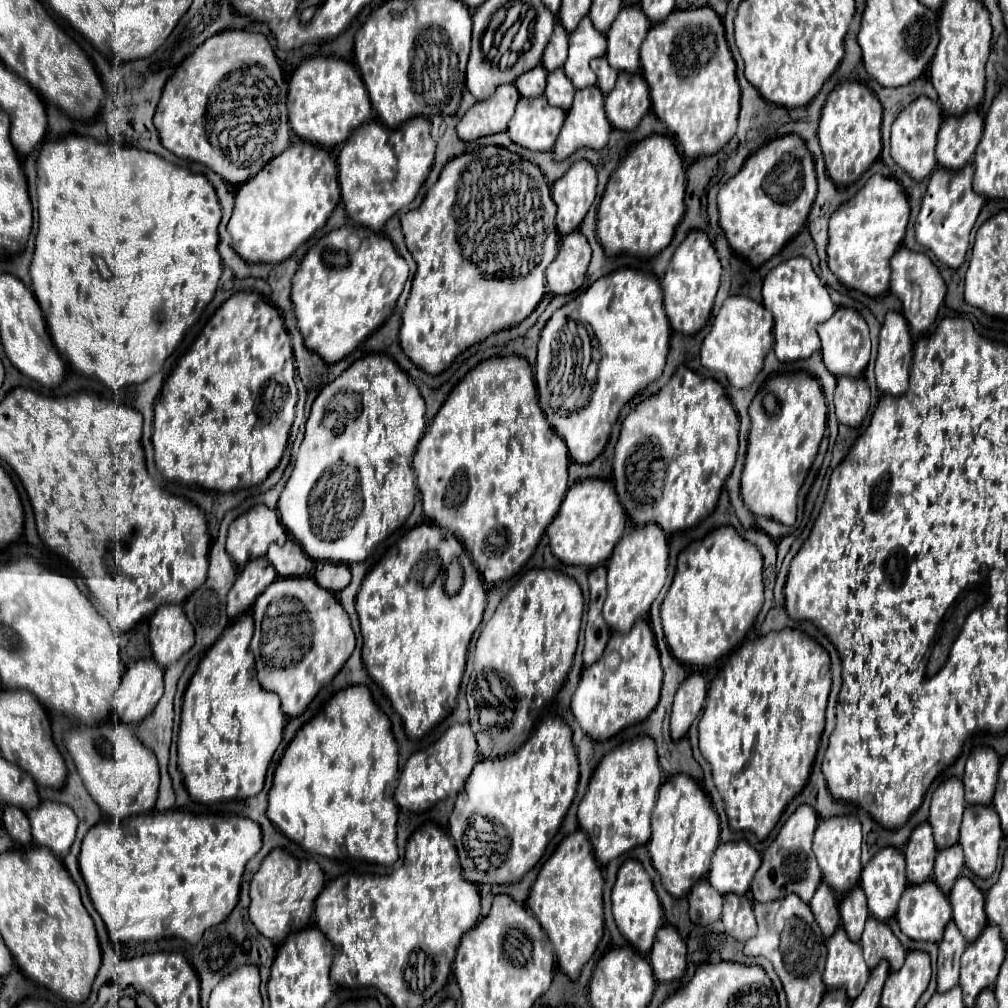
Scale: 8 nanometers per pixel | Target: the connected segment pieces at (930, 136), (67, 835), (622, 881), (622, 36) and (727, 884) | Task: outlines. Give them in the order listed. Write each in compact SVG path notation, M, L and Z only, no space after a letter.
M918 97L896 117L892 125L892 159L916 181L922 181L936 169L936 157L934 157L934 147L936 147L936 135L942 123L942 109L930 101L928 97Z
M44 801L28 811L28 819L36 845L52 849L56 857L64 857L70 851L78 819L68 805Z
M626 861L616 877L614 889L612 889L612 913L616 919L616 925L624 939L638 951L648 953L652 949L652 941L656 935L656 929L662 925L662 905L658 901L658 895L654 891L654 885L644 871L644 867L638 861Z
M640 5L624 7L616 21L612 23L612 29L606 33L608 37L608 63L616 71L628 71L636 73L640 69L638 61L638 49L648 33L652 23L640 9Z
M746 841L722 843L712 857L708 883L722 895L746 895L760 861L760 853L756 853Z

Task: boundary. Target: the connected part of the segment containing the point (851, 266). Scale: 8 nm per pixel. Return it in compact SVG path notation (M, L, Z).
M872 175L866 185L830 217L828 265L838 281L868 297L878 297L890 287L890 257L902 245L910 219L904 189L884 175Z

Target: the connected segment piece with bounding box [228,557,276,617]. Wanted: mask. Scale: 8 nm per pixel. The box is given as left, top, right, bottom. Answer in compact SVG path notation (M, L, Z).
M266 557L248 561L244 571L240 571L236 583L228 593L228 615L238 617L252 609L256 597L276 579L276 571Z

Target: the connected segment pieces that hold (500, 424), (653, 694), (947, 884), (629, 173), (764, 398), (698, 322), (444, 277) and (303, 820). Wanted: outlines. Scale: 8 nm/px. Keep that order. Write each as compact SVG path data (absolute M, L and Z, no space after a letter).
M508 355L508 357L492 357L482 361L478 367L474 367L448 395L448 399L444 401L444 405L440 407L440 411L436 413L434 421L430 423L426 435L422 437L422 441L418 443L414 461L412 461L412 469L416 475L416 483L418 489L422 493L422 505L424 505L424 515L440 525L442 529L454 533L456 537L460 537L460 541L464 543L466 551L470 553L478 573L482 575L482 579L486 583L496 583L502 579L510 579L512 575L516 575L520 571L520 567L532 557L544 529L552 523L552 517L556 517L558 507L564 501L564 493L568 489L568 449L566 443L550 429L540 405L538 405L538 393L536 393L536 383L534 383L534 375L532 369L528 365L528 361L524 357L518 355Z
M638 619L626 635L612 633L608 649L620 653L620 665L614 671L608 671L604 667L604 659L600 659L584 669L570 705L584 733L596 741L606 741L620 733L624 727L642 723L658 705L662 687L662 667L656 641L652 637L650 625L644 619Z
M952 845L948 849L938 851L934 865L934 881L944 895L950 895L952 885L956 877L960 877L962 867L964 867L964 853L960 845Z
M650 135L634 145L610 175L606 193L598 207L596 233L606 255L646 255L666 249L674 229L684 215L686 173L674 143L664 135Z
M806 373L776 375L756 393L750 405L752 427L742 469L744 505L760 517L794 525L798 491L810 471L826 431L826 401L820 383Z
M700 231L688 233L688 237L672 255L668 271L662 279L664 307L674 331L680 331L684 335L694 335L706 325L720 285L720 275L722 275L722 265L710 239Z
M482 147L476 153L464 153L460 157L454 157L450 163L446 163L446 167L440 173L440 179L436 181L436 185L426 193L422 205L412 211L406 213L402 217L402 231L406 237L406 245L408 251L412 253L418 271L412 279L412 291L410 297L406 301L406 307L402 311L402 327L400 327L400 345L404 349L404 353L410 357L410 361L420 367L422 371L430 373L430 375L440 375L444 369L448 369L452 365L452 361L468 347L482 343L486 337L502 331L502 329L510 329L516 327L518 323L522 323L542 301L542 297L546 295L546 267L556 259L558 255L558 243L560 243L560 235L556 231L554 225L554 215L556 215L556 205L550 197L550 185L546 183L542 171L532 165L530 161L524 161L520 155L510 153L504 147Z
M362 685L340 689L332 695L314 719L296 733L280 759L274 783L268 793L268 817L272 823L304 851L330 859L364 859L370 863L390 865L398 859L396 819L398 805L394 791L400 771L398 745L394 741L388 717L376 707Z

